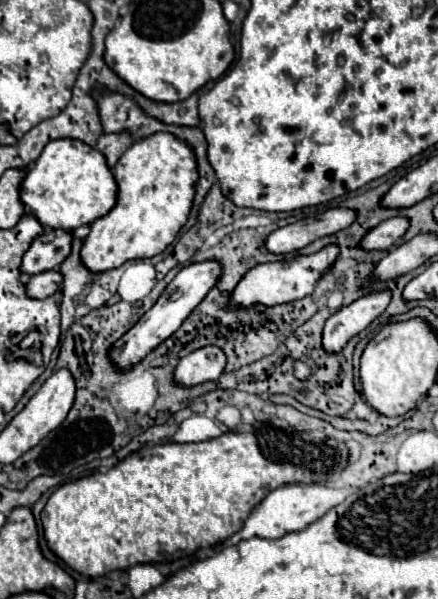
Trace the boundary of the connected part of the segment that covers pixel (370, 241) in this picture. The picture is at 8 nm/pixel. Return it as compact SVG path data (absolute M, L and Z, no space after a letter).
M394 216L390 220L384 220L382 224L378 224L374 230L370 230L364 236L362 248L366 248L366 250L392 248L392 244L396 244L396 240L400 240L404 236L408 226L410 226L410 220L404 216Z

